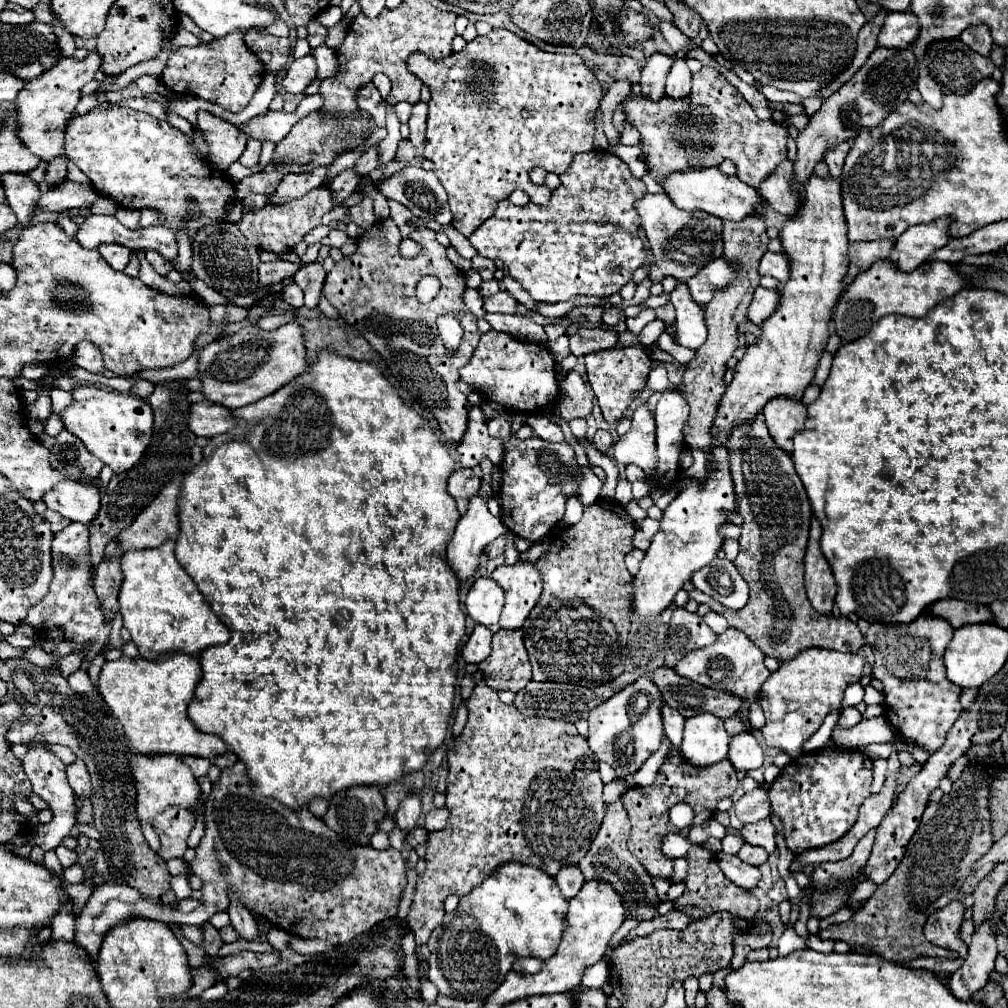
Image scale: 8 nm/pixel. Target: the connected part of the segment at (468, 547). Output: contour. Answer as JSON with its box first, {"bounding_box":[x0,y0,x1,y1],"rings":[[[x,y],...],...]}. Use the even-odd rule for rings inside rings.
{"bounding_box":[445,496,507,582],"rings":[[[473,496],[473,498],[469,500],[469,510],[467,510],[467,514],[459,520],[457,530],[455,530],[453,538],[449,540],[447,552],[445,552],[447,564],[449,564],[449,568],[453,570],[455,578],[457,578],[459,582],[471,580],[471,578],[475,576],[475,572],[479,570],[479,556],[481,556],[483,548],[485,548],[489,542],[493,542],[495,538],[503,536],[505,532],[507,532],[507,526],[505,526],[501,520],[497,520],[497,518],[489,512],[487,500],[481,498],[481,496]]]}

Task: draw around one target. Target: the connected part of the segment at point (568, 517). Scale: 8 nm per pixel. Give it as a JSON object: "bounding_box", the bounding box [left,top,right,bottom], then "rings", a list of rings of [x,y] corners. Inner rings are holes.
{"bounding_box":[563,492,583,526],"rings":[[[575,492],[575,494],[571,494],[571,496],[567,498],[563,522],[565,522],[567,526],[569,526],[569,524],[575,524],[575,522],[577,522],[577,518],[581,518],[581,514],[583,514],[583,504],[581,504],[581,500],[579,500],[577,492]]]}

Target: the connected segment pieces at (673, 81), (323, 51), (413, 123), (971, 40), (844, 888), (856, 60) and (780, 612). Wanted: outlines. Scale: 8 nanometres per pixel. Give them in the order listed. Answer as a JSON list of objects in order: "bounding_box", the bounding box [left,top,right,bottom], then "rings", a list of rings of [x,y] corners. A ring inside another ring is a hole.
[{"bounding_box":[665,60,691,100],"rings":[[[675,60],[671,66],[671,72],[667,76],[667,90],[665,94],[673,100],[687,98],[691,92],[691,72],[687,68],[685,60]]]},{"bounding_box":[311,44,337,80],"rings":[[[321,44],[321,46],[311,50],[311,56],[317,60],[319,80],[325,80],[325,78],[331,78],[331,76],[337,74],[337,54],[335,54],[335,50]]]},{"bounding_box":[409,102,427,144],"rings":[[[417,102],[413,106],[413,114],[409,118],[409,128],[411,128],[411,134],[409,134],[409,140],[413,144],[423,144],[425,140],[425,128],[427,128],[427,104],[425,102]]]},{"bounding_box":[961,24,993,58],"rings":[[[985,24],[971,26],[969,30],[965,30],[965,32],[961,34],[961,40],[963,40],[963,44],[965,44],[967,48],[971,48],[973,52],[977,52],[977,54],[981,54],[981,56],[985,56],[985,58],[989,56],[991,46],[993,46],[989,28],[987,28]]]},{"bounding_box":[809,830,875,918],"rings":[[[871,830],[853,850],[853,854],[847,860],[839,860],[839,862],[825,862],[825,864],[817,864],[813,874],[809,876],[809,886],[811,886],[811,916],[815,918],[827,918],[831,914],[835,914],[837,910],[841,910],[849,896],[855,890],[855,882],[859,878],[859,874],[863,872],[863,866],[871,854],[871,846],[873,846],[873,838],[875,838],[875,830]]]},{"bounding_box":[817,10,887,96],"rings":[[[881,10],[873,22],[865,24],[865,26],[859,30],[859,38],[857,38],[857,48],[855,48],[853,62],[851,62],[851,64],[847,66],[847,70],[841,72],[829,86],[821,88],[821,90],[817,92],[817,96],[829,96],[829,94],[833,94],[833,92],[839,90],[845,82],[849,82],[849,78],[865,64],[865,60],[869,58],[869,54],[877,48],[877,34],[879,34],[879,30],[881,30],[881,26],[883,26],[885,14],[887,14],[887,12]]]},{"bounding_box":[689,414,863,660],"rings":[[[763,414],[753,422],[751,426],[737,428],[727,442],[729,460],[731,460],[731,476],[735,482],[735,496],[737,496],[737,512],[743,516],[743,536],[739,538],[739,556],[735,558],[735,568],[743,576],[743,580],[749,584],[751,596],[747,606],[741,610],[731,610],[713,600],[711,596],[705,596],[703,592],[689,592],[689,598],[697,600],[699,604],[709,604],[713,612],[725,616],[729,622],[729,628],[735,628],[743,632],[757,648],[763,650],[765,656],[773,656],[777,660],[789,660],[797,656],[805,648],[829,648],[839,652],[857,652],[863,646],[863,636],[857,628],[857,624],[847,622],[845,616],[833,616],[833,614],[817,614],[805,594],[803,584],[803,558],[805,548],[809,540],[809,522],[811,522],[811,506],[807,492],[803,492],[803,484],[793,468],[791,456],[783,454],[783,450],[777,448],[773,438],[769,438],[769,430],[765,430]]]}]

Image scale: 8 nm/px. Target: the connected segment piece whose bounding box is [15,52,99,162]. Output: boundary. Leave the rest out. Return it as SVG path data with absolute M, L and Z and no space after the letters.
M93 52L85 60L63 58L53 68L49 68L49 72L25 82L23 90L19 92L19 96L15 100L17 136L41 160L47 162L47 160L53 160L53 156L63 154L65 122L73 114L73 110L81 98L81 88L93 80L97 70L99 70L99 54Z

